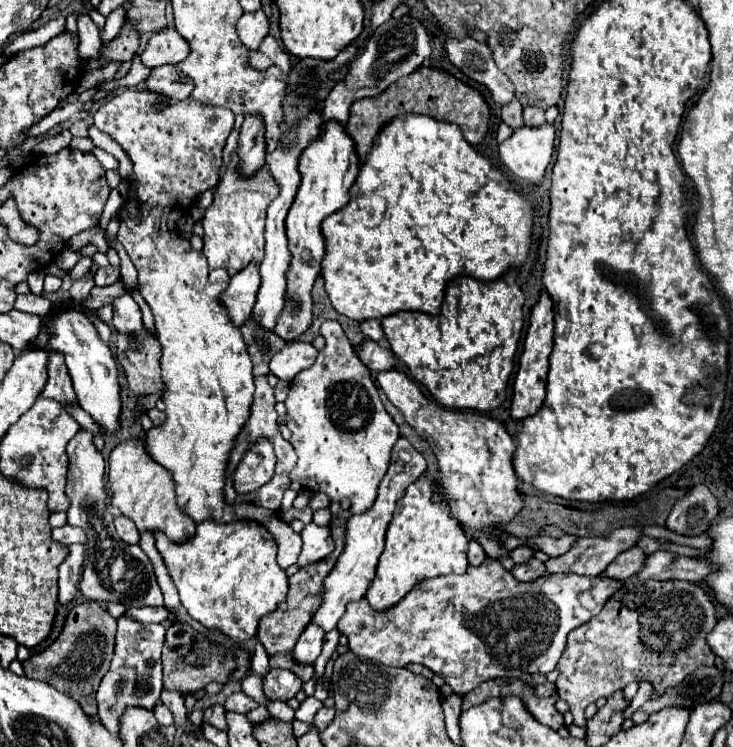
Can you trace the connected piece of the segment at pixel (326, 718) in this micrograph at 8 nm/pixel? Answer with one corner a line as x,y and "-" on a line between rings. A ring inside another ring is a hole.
323,707
319,711
319,715
315,715
315,725
319,727
319,731
323,731
331,723
333,717
335,717
335,709
333,707

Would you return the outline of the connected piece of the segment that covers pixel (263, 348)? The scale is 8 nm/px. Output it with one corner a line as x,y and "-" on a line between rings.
247,319
247,323
241,327
241,333
253,361
253,375
269,375
269,359
285,345
285,341
275,333
263,331
253,319

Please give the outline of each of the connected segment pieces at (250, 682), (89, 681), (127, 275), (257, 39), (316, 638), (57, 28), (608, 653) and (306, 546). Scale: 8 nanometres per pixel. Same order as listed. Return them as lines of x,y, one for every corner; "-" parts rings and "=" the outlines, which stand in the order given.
247,675
245,679
243,679
243,683
241,683
241,687
243,687
243,693
245,695
249,695
251,699
255,699
259,705
267,705
269,703
269,699
265,697
265,693
263,693
263,683
261,683
263,679
261,677
255,677
255,675
=
85,601
81,605
75,605
65,619
61,635
45,651
23,661
25,675
51,683
57,691
73,697
87,715
95,715
95,693
111,665
111,655
115,649
115,629
117,621
99,603
=
115,241
113,245
115,245
115,249
117,249
119,257
121,257
121,279
123,279
123,283
127,285
127,293
131,295
131,293
137,289
137,271
135,271
135,267
133,267
127,251
123,251
123,245
121,245
119,241
=
261,9
253,13
243,13
237,21
237,35
247,49
257,49
261,41
269,35
269,21
265,13
=
309,623
305,627
305,631
301,633
295,649
293,649
295,663
299,663
299,665
313,665
317,661
317,657
321,655
323,635
325,635
325,631
319,631
319,627
=
57,17
45,25
41,25
39,29
31,29
31,31
25,31
23,35
19,35
15,41
11,41
7,47
5,47
5,55
11,57
19,51
25,51
25,49
33,49
33,47
39,47
39,45
45,45
49,39
61,35
65,31
65,17
=
635,577
627,579
623,589
619,589
603,607
603,611
591,617
585,625
571,631
567,637
567,647
563,657
557,663
559,679
555,683
557,693
563,701
569,703
571,713
575,717
575,725
585,727
585,709
597,699
609,699
613,693
623,691
629,683
651,683
653,695
651,699
659,699
665,695
669,687
679,685
687,675
691,675
697,667
713,665
715,655
707,645
707,633
717,625
715,607
705,593
703,587
687,581
643,581
639,583
=
309,523
309,525
305,525
301,537
303,537
303,549
301,549
301,555
297,561
299,567
319,563
327,555
333,553
335,545
333,545
329,527
319,527
315,523

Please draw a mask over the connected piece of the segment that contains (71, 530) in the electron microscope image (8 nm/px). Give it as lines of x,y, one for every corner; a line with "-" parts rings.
65,525
59,529
53,529
53,539
63,543
63,545
71,545
71,543
85,543
85,531
73,525

